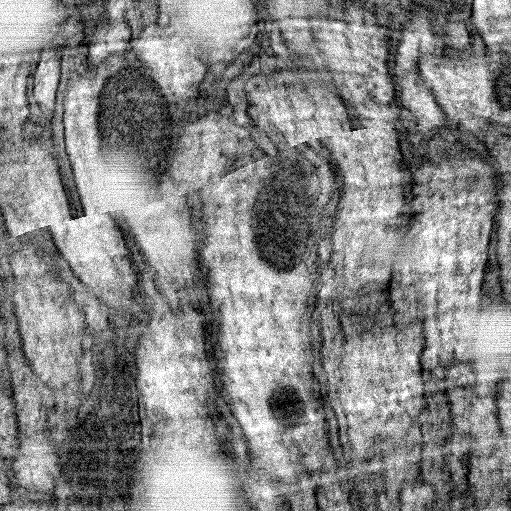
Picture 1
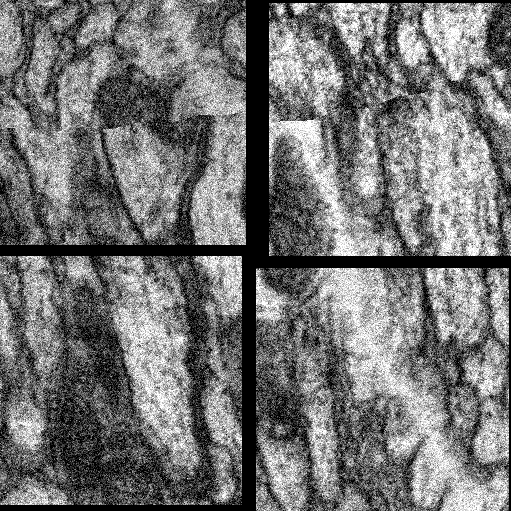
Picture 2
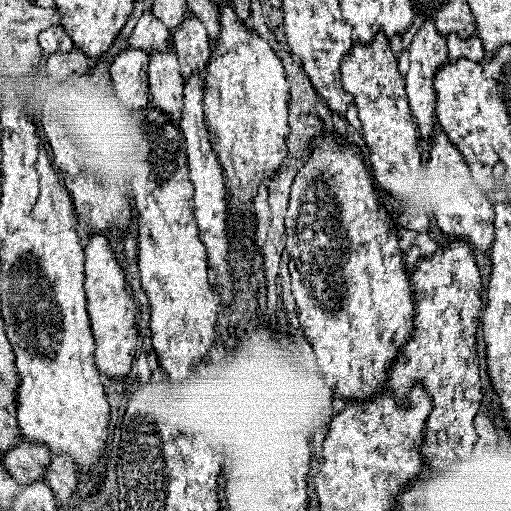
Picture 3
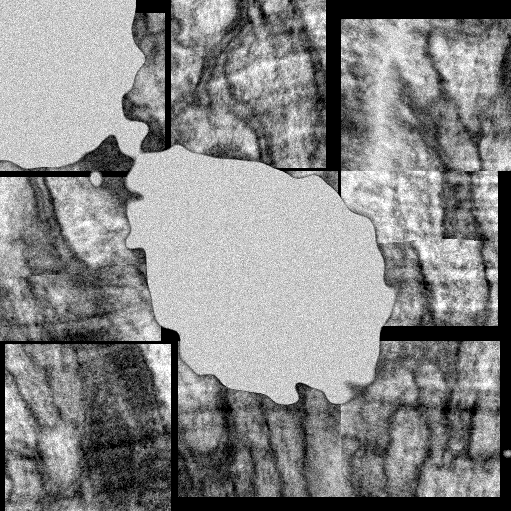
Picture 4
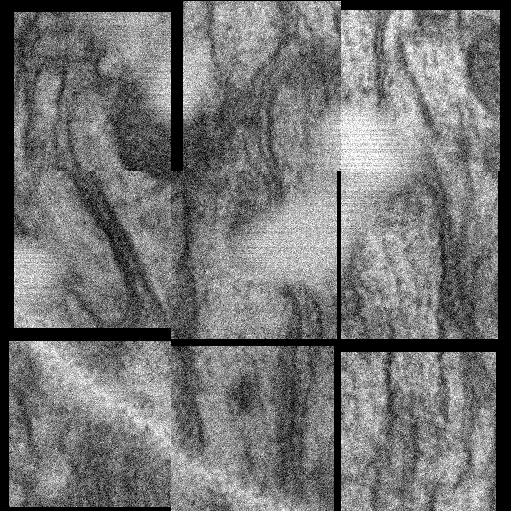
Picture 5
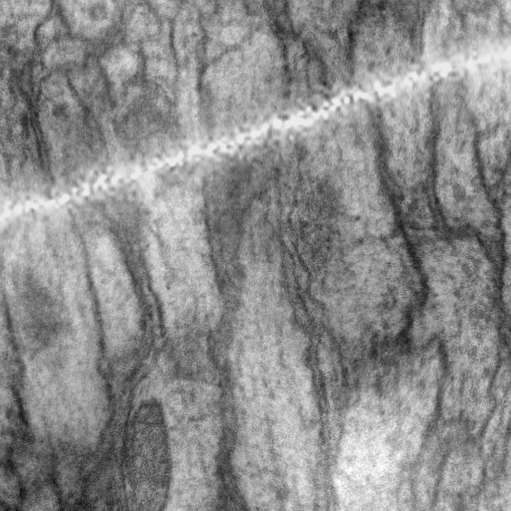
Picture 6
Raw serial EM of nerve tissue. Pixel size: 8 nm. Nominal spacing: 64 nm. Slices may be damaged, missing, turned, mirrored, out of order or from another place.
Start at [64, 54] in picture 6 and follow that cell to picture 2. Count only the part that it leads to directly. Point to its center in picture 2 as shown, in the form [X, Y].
[63, 19]

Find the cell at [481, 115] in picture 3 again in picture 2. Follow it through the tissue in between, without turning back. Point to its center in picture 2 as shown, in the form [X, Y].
[498, 32]

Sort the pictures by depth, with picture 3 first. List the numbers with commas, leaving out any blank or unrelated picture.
3, 6, 5, 1, 4, 2

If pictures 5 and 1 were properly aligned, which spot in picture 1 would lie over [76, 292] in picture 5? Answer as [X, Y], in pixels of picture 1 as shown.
[96, 297]

